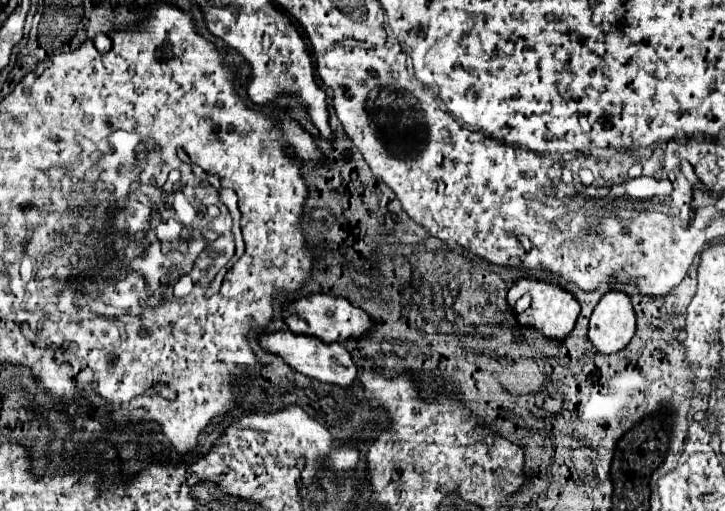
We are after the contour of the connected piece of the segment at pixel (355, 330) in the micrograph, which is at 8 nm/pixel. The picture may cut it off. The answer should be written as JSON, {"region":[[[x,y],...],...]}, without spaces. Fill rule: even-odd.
{"region":[[[321,293],[303,297],[285,307],[283,319],[289,325],[289,329],[297,335],[311,335],[321,339],[323,343],[341,343],[341,345],[347,343],[349,339],[363,339],[375,327],[375,321],[371,321],[371,317],[363,309],[353,307],[343,297],[331,297]]]}

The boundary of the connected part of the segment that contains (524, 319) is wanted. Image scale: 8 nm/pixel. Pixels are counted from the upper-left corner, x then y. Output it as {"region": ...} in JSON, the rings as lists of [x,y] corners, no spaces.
{"region":[[[519,279],[507,293],[507,303],[513,309],[513,305],[517,303],[519,297],[529,295],[531,297],[531,305],[529,309],[525,309],[523,313],[517,313],[517,323],[521,327],[529,327],[539,331],[543,337],[547,339],[555,339],[555,341],[563,341],[567,339],[567,333],[571,333],[571,329],[575,327],[575,321],[579,317],[579,303],[573,299],[573,295],[569,295],[567,291],[563,291],[557,285],[549,285],[543,281],[529,281],[529,279]]]}

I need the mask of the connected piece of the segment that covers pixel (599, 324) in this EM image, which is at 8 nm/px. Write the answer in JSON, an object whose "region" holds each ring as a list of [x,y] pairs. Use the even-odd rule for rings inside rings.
{"region":[[[607,293],[593,309],[587,339],[597,353],[611,355],[625,349],[635,333],[635,313],[625,293]]]}

